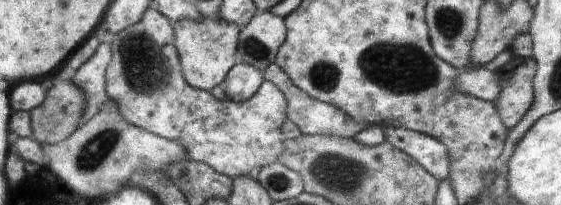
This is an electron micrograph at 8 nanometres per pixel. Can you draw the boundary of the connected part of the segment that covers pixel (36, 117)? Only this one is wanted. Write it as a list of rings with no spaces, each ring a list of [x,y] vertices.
[[[60,81],[51,88],[48,99],[32,111],[34,138],[44,145],[67,141],[79,130],[86,107],[84,91],[73,81]]]

